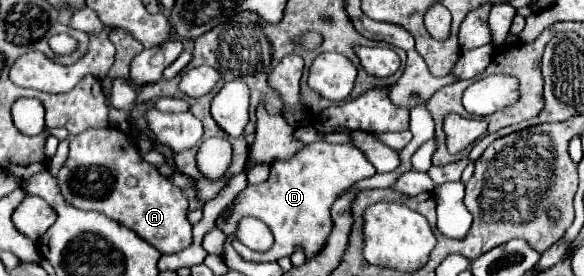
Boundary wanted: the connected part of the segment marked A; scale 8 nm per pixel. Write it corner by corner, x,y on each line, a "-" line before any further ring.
115,128
87,130
69,136
69,158
57,172
57,184
67,204
81,210
97,210
125,224
161,254
175,254
191,246
191,224
187,220
187,198
167,182
155,166
143,162
129,138

